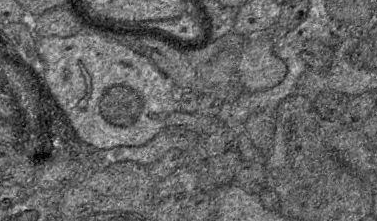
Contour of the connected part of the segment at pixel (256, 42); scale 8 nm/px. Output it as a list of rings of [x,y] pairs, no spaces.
[[[276,26],[271,31],[261,32],[254,37],[246,37],[246,45],[238,63],[238,74],[245,91],[263,91],[278,85],[287,74],[287,66],[273,52],[276,39],[285,32],[276,32]]]

